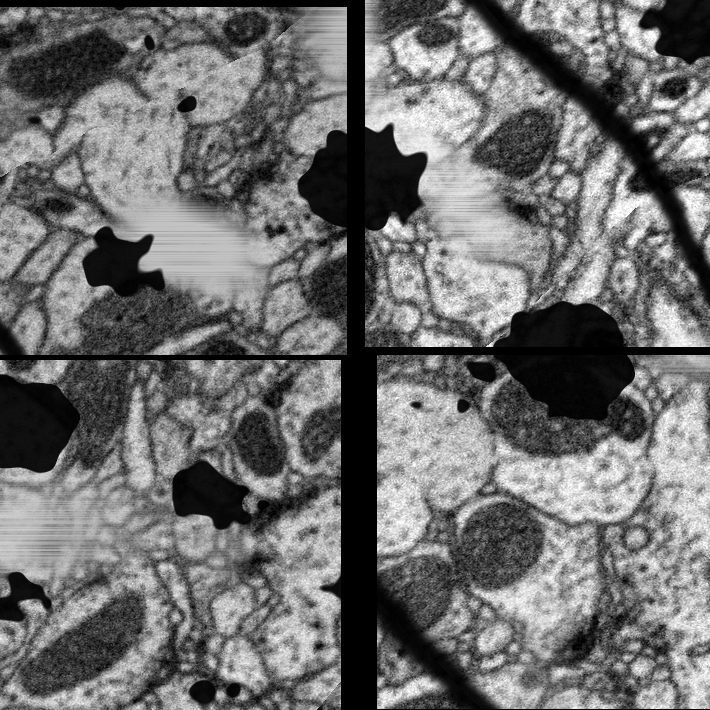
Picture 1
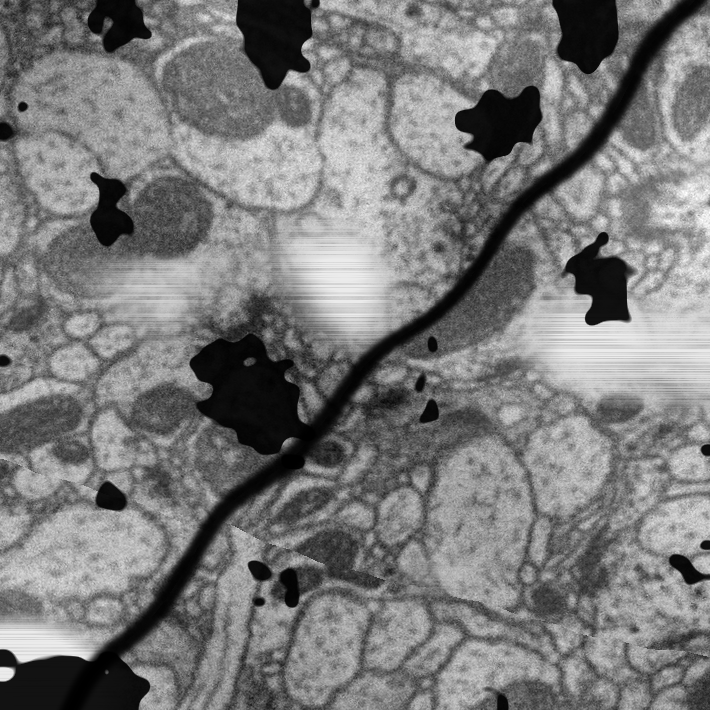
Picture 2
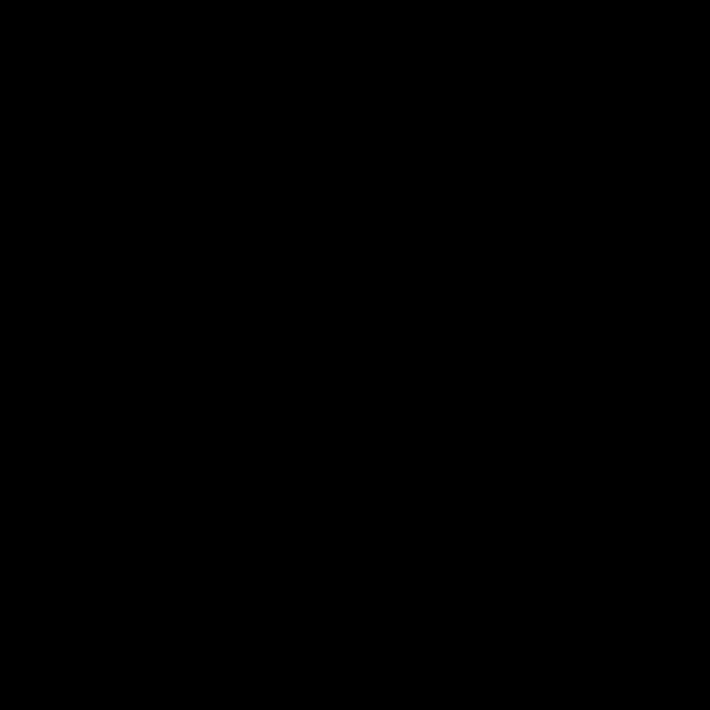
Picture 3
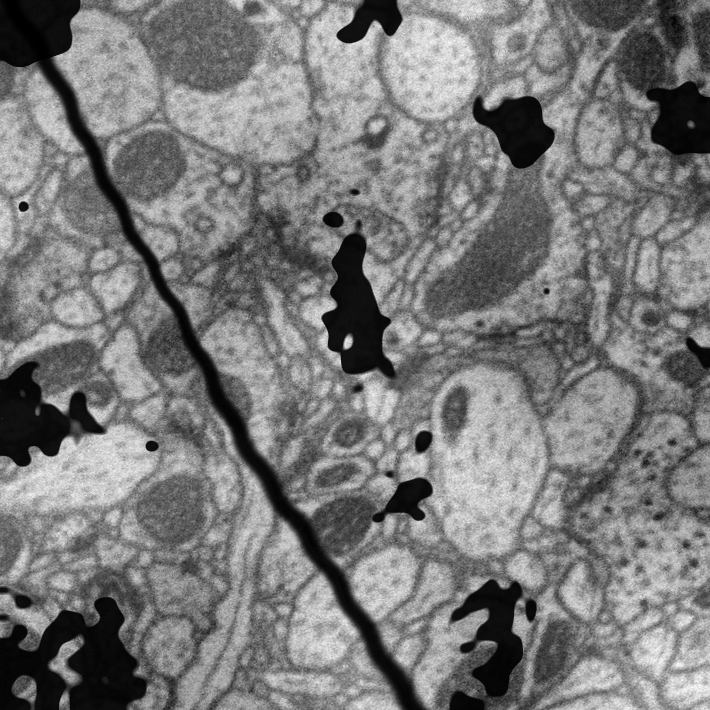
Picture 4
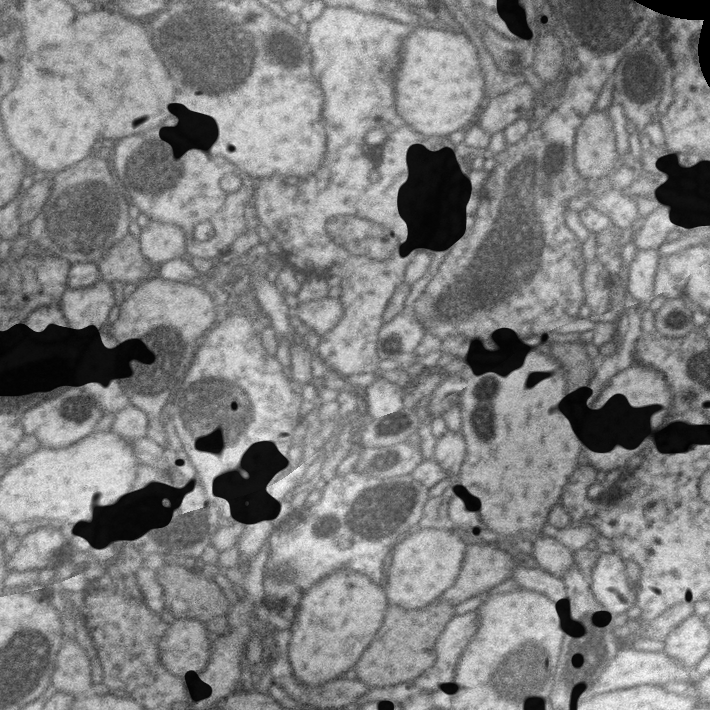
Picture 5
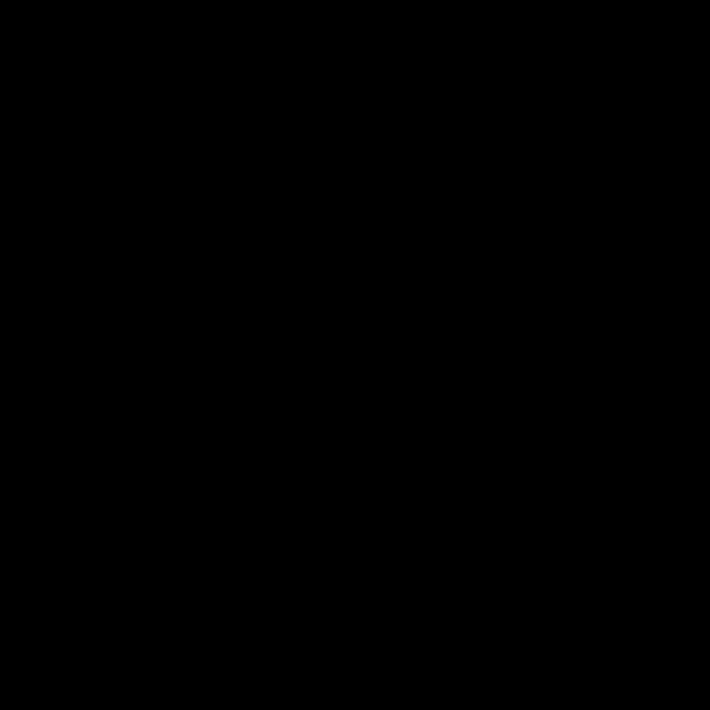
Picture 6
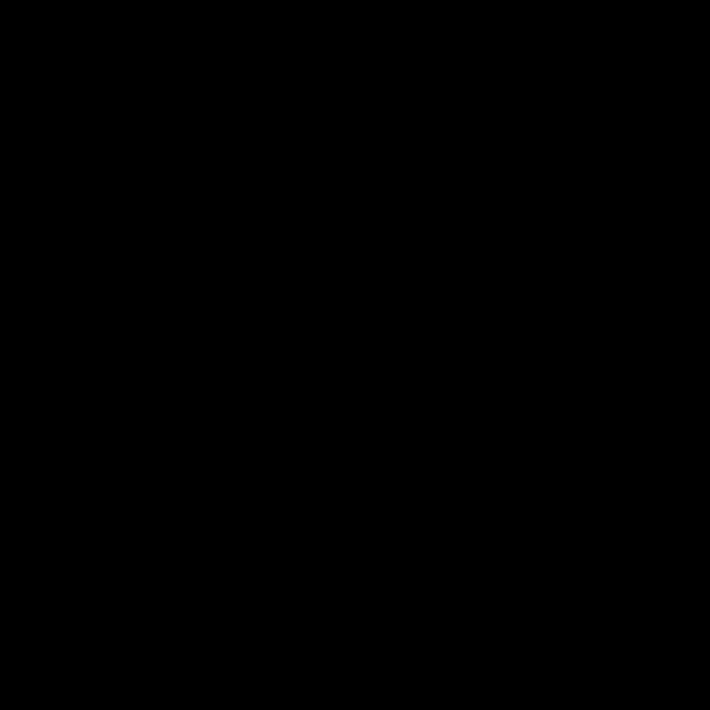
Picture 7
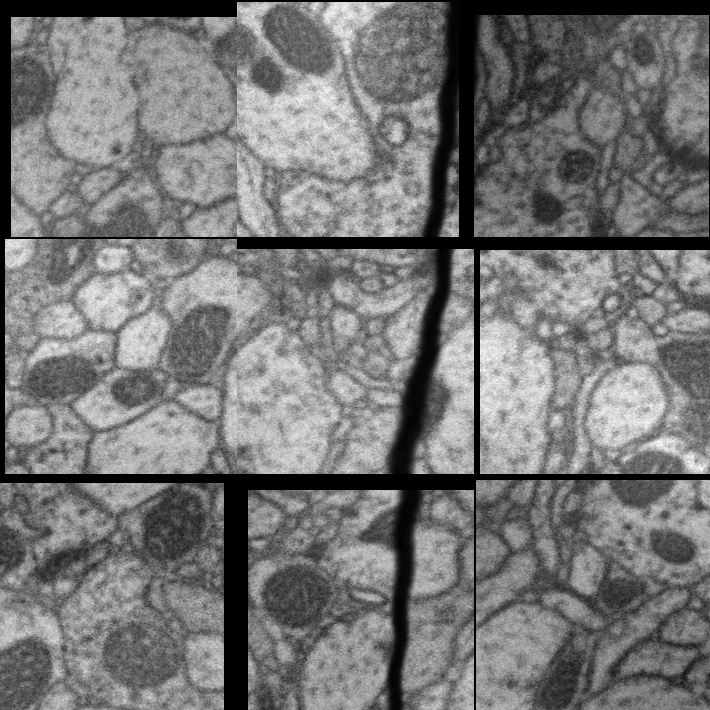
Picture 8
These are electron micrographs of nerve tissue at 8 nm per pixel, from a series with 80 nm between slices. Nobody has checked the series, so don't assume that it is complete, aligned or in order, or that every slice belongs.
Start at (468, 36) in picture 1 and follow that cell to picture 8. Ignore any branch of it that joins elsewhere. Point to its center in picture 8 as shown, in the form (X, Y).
(139, 343)

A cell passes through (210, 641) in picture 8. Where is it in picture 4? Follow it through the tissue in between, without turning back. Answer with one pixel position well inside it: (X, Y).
(169, 647)

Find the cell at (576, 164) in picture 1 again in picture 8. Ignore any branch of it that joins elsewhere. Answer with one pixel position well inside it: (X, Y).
(256, 518)

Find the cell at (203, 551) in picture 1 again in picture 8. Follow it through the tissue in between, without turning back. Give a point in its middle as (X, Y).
(604, 117)

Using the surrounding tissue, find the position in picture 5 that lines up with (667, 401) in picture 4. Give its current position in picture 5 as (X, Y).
(692, 403)

